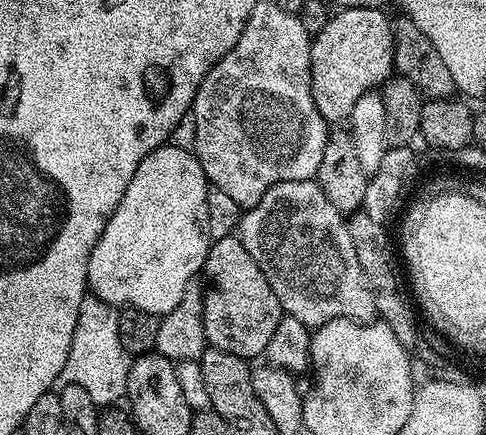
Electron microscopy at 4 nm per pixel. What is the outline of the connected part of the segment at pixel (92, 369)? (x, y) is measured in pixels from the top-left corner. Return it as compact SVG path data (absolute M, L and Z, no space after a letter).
M86 296L78 312L78 324L74 328L74 340L70 344L70 356L66 356L66 368L63 381L69 386L82 388L90 395L97 408L108 408L125 397L128 392L128 373L132 367L132 358L122 348L118 336L120 315L117 307L110 306L101 298Z

